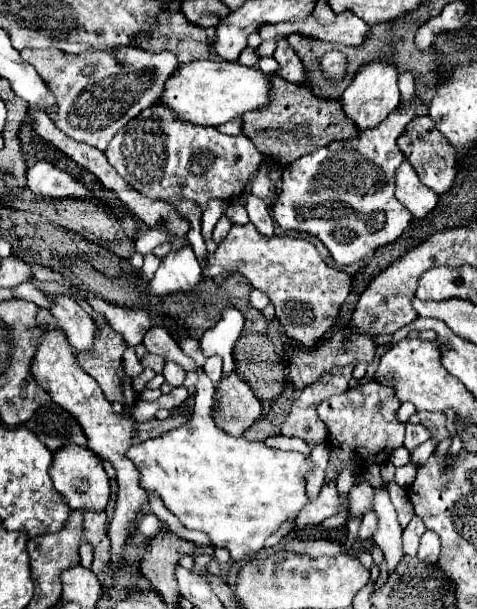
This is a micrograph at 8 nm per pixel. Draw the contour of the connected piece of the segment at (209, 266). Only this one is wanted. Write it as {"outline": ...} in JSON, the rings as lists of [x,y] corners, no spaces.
{"outline":[[[252,223],[232,225],[214,253],[206,255],[202,275],[212,279],[224,271],[240,271],[250,285],[262,289],[276,307],[276,317],[288,337],[312,347],[336,321],[342,303],[350,293],[350,275],[324,263],[308,239],[262,237]]]}

